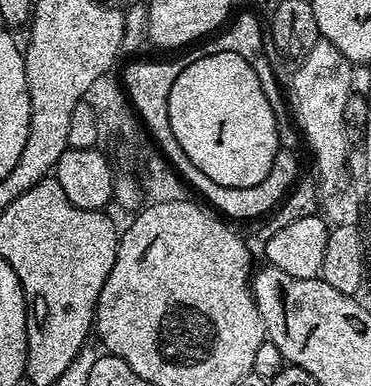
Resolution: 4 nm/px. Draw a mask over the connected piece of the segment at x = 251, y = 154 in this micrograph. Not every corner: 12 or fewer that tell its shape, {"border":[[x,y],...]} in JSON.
{"border":[[248,59],[187,60],[168,91],[184,155],[252,187],[280,119]]}

